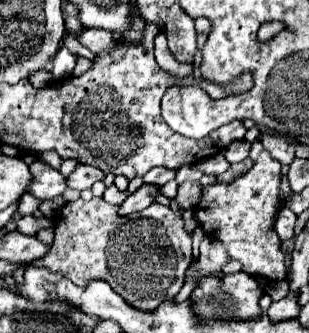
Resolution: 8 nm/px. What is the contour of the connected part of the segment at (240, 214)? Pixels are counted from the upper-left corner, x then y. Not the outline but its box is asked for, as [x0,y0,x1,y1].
[196,140,288,280]

